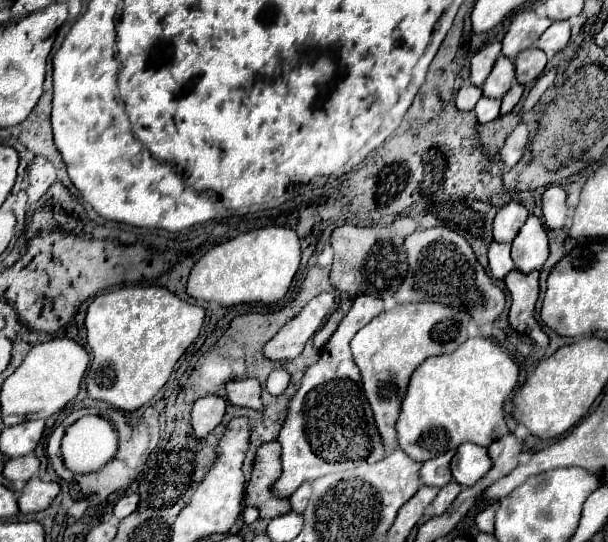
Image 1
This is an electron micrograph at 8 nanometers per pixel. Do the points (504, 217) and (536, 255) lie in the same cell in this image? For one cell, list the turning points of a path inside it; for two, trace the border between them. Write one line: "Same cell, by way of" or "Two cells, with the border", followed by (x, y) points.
Two cells, with the border (511, 242), (513, 242), (518, 231), (524, 226), (530, 214)

